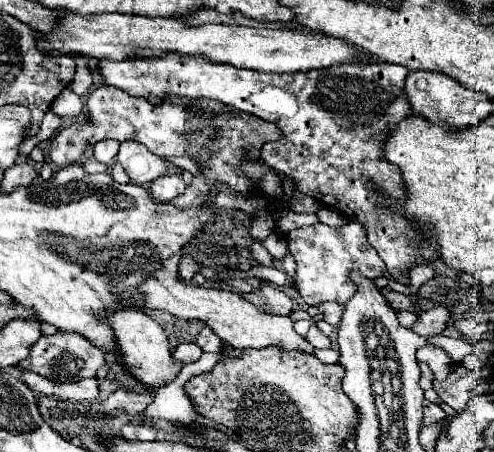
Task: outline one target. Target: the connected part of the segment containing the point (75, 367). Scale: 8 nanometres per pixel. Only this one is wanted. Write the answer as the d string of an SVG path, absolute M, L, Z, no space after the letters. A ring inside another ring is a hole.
M57 332L53 336L41 336L33 344L29 358L19 362L17 366L23 370L41 374L43 378L49 378L53 382L75 382L75 380L93 378L103 364L105 364L105 354L97 346L93 346L89 340L85 340L75 332Z

